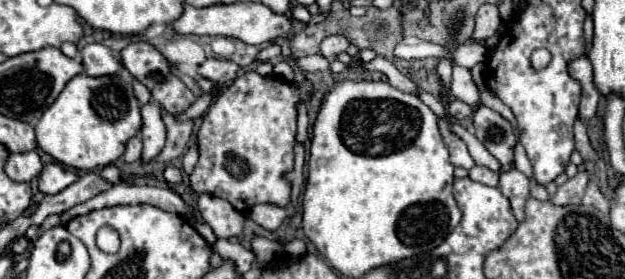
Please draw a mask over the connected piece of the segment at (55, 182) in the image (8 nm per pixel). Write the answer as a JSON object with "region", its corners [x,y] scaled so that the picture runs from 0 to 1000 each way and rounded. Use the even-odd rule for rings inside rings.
{"region":[[[80,584],[70,599],[70,613],[64,620],[61,649],[64,649],[64,685],[70,699],[90,699],[99,677],[106,677],[109,663],[115,663],[125,642],[125,627],[112,606],[102,606],[93,584]]]}

